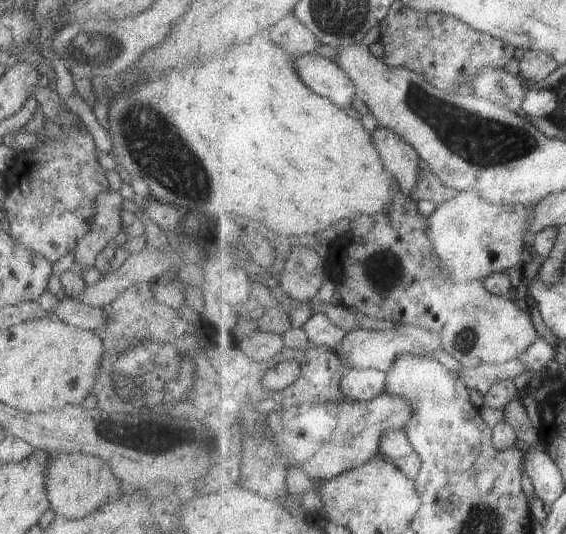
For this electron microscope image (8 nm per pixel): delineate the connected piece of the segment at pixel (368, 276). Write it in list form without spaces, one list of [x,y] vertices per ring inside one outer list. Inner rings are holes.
[[[399,191],[394,203],[381,214],[359,215],[350,224],[351,230],[331,241],[327,271],[337,282],[344,303],[370,318],[433,329],[442,337],[445,351],[471,367],[504,364],[518,359],[539,338],[531,316],[509,297],[491,293],[482,279],[457,281],[453,276],[449,278],[440,273],[442,260],[431,242],[430,218],[421,214],[418,202],[410,194]]]

